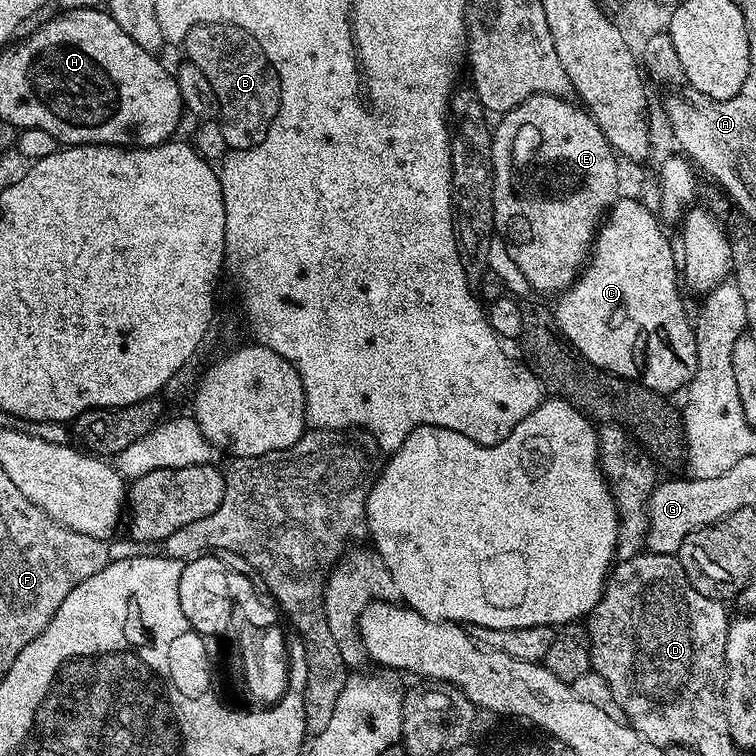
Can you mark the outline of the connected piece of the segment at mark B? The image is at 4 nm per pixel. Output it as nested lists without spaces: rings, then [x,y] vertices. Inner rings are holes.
[[[195,24],[183,33],[186,60],[202,70],[217,98],[218,121],[229,149],[253,148],[266,138],[280,105],[280,79],[246,30],[233,24]]]

